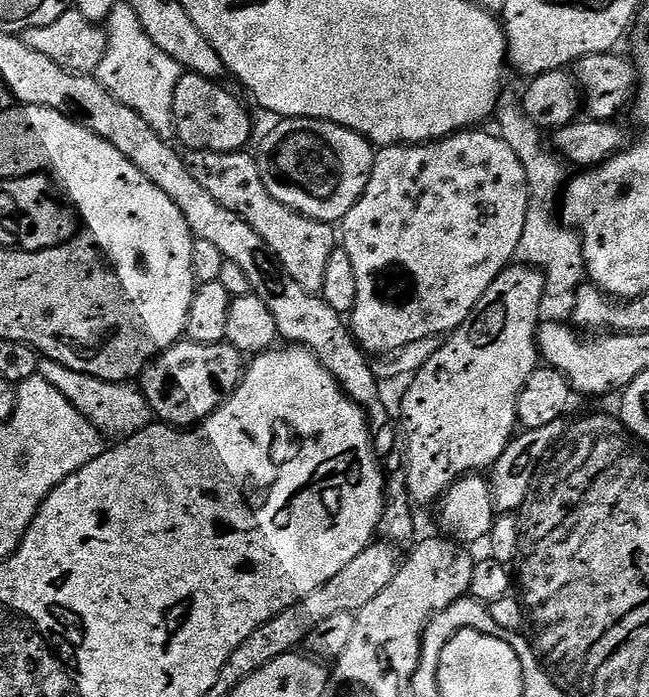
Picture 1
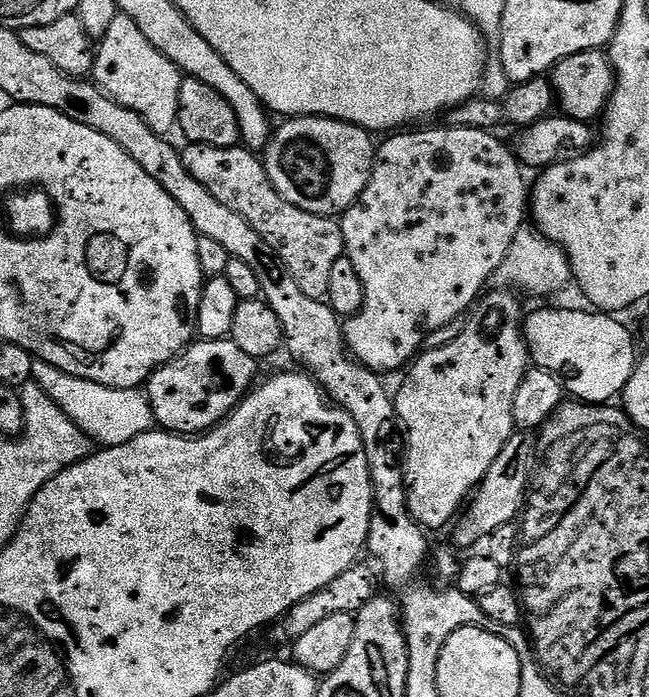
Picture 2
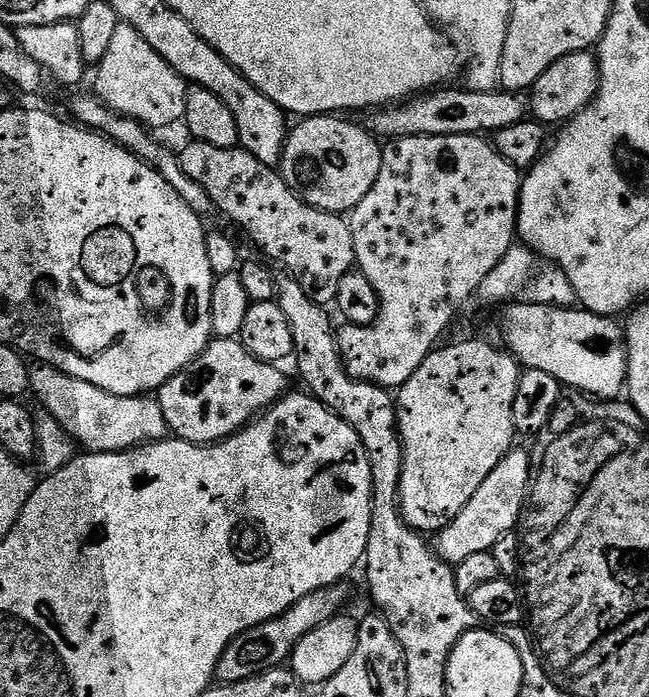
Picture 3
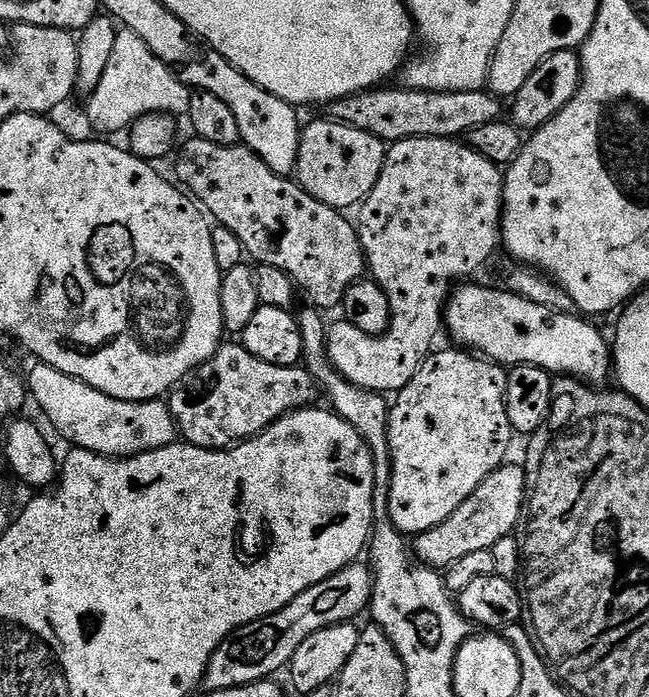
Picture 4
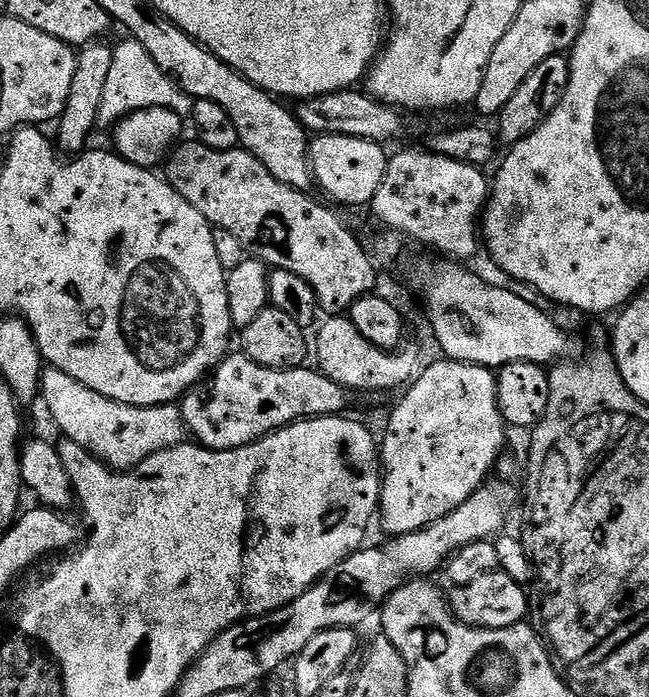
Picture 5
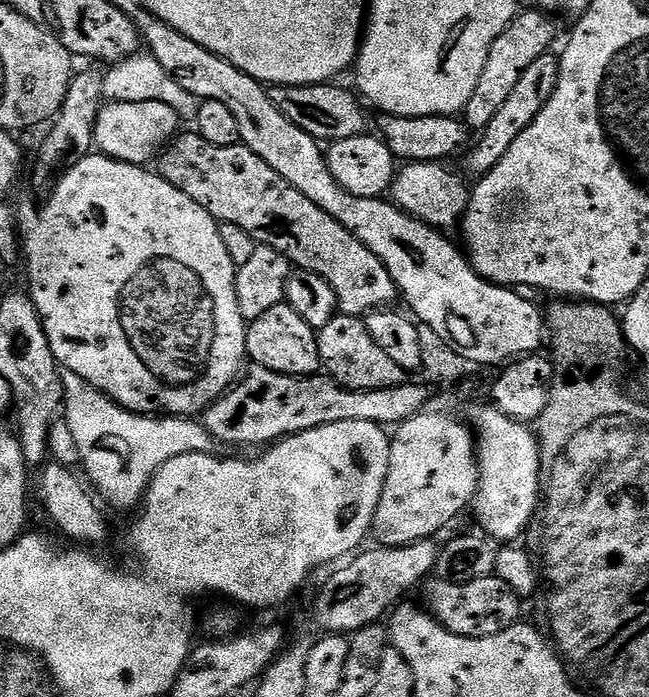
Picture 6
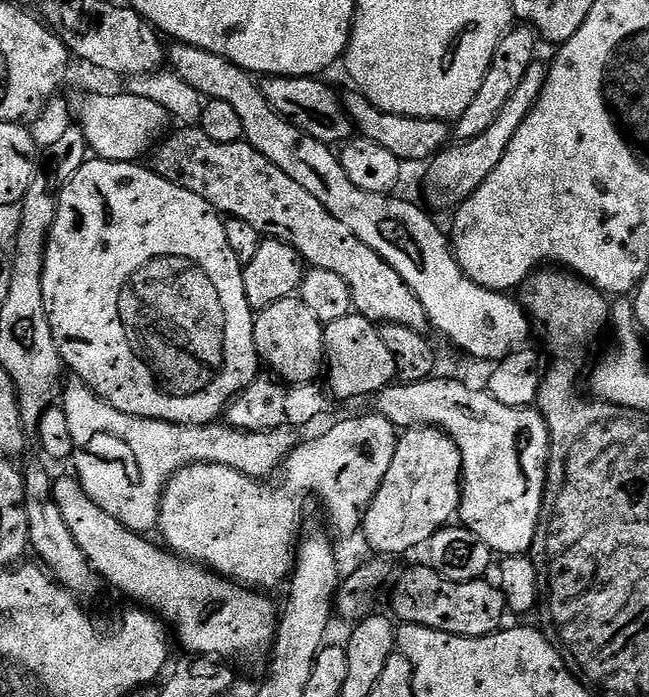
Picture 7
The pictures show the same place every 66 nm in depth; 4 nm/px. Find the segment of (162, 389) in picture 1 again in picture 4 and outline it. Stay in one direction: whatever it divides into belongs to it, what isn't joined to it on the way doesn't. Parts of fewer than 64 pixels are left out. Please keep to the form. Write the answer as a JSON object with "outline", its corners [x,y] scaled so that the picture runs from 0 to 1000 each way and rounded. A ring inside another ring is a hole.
{"outline":[[[341,492],[339,501],[257,570],[276,624],[307,643],[344,646],[385,631],[461,585],[488,578],[490,552],[465,525],[422,525],[391,514],[374,492]]]}

